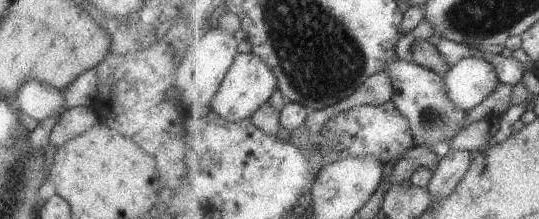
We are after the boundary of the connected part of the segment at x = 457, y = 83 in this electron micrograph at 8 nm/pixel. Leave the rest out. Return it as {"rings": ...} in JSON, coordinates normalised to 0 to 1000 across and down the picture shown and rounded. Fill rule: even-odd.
{"rings":[[[898,260],[857,269],[826,361],[837,452],[866,507],[909,447],[931,379],[920,297]]]}

